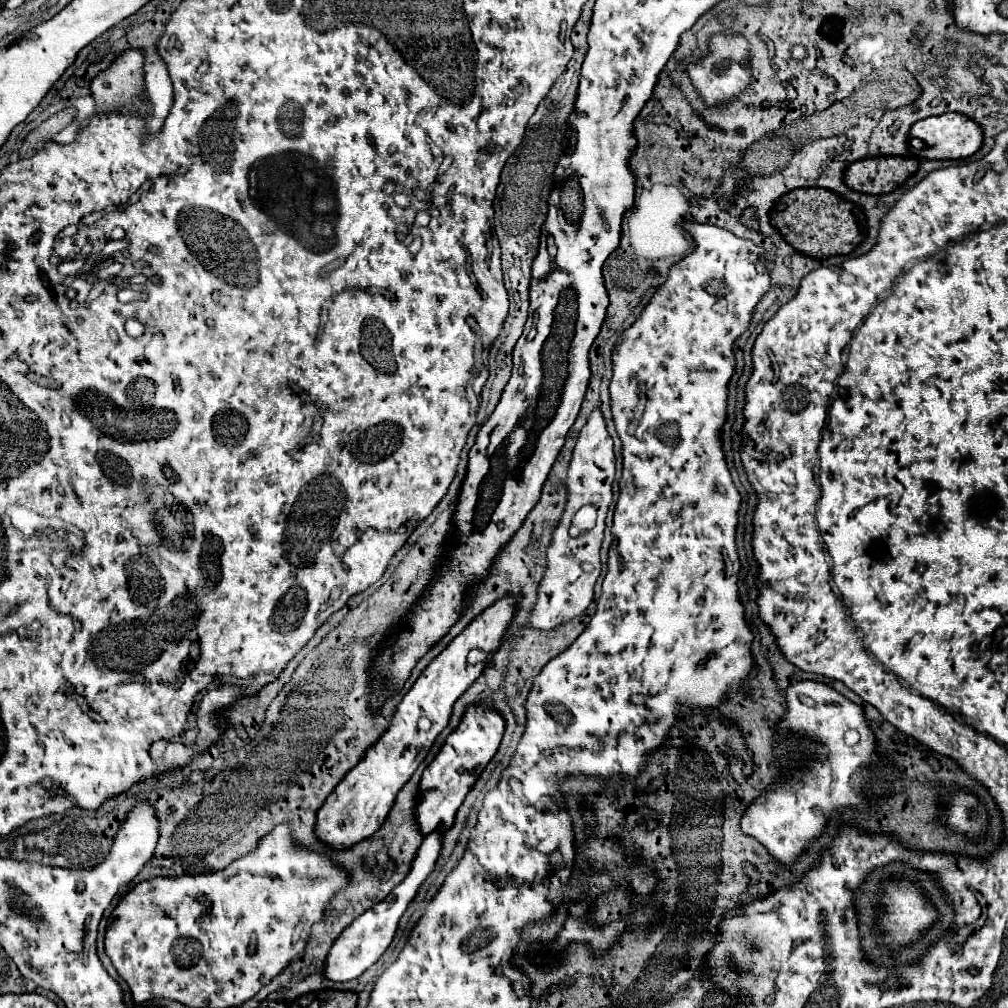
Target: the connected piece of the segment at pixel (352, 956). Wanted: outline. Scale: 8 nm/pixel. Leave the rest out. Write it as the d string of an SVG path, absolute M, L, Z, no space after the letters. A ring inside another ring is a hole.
M430 834L424 838L420 850L416 852L412 864L410 864L410 872L406 874L406 878L392 890L392 894L386 898L384 908L374 906L374 910L366 910L366 914L358 916L336 940L334 946L330 946L326 958L324 958L324 968L322 968L322 976L332 980L332 982L346 982L346 980L354 980L358 978L364 970L368 970L390 946L398 922L404 914L404 910L408 908L408 904L412 902L412 898L416 896L418 888L422 886L422 882L428 878L428 874L432 872L438 856L440 856L440 848L442 848L442 834Z

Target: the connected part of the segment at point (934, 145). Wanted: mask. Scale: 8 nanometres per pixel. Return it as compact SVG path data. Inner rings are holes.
M940 114L920 120L910 128L910 136L926 144L922 158L928 160L962 160L982 146L978 124L960 114Z

